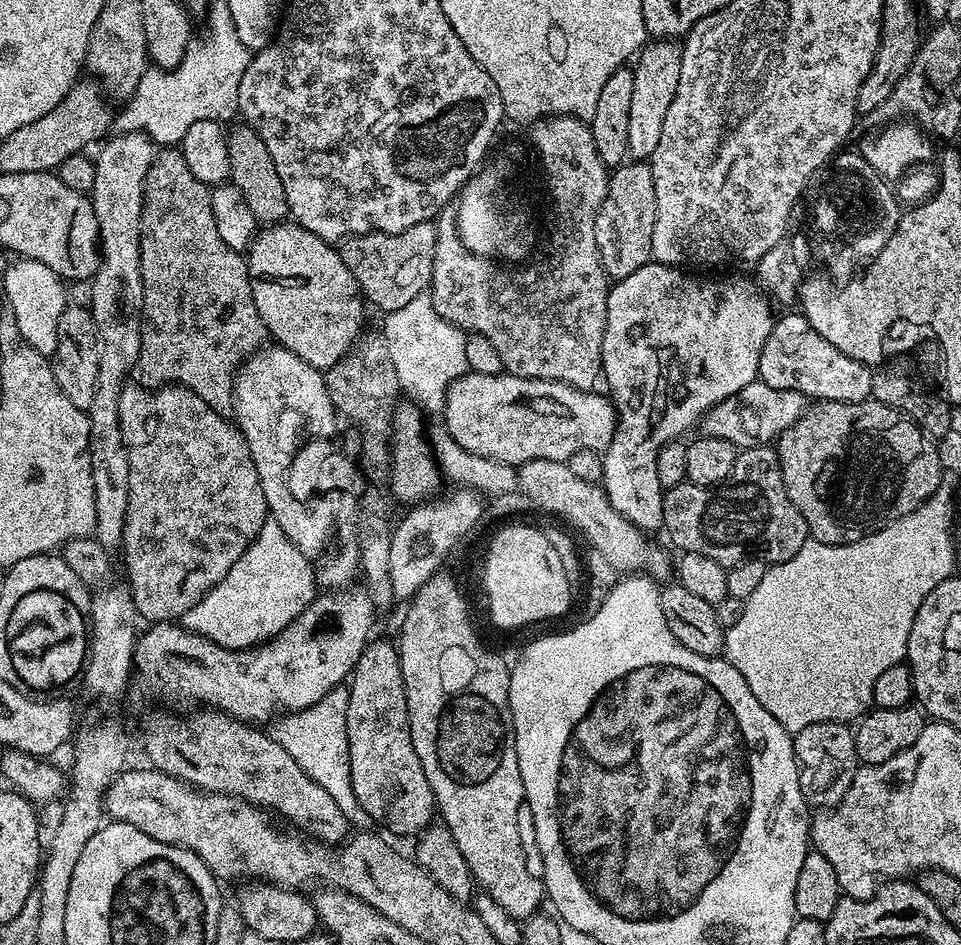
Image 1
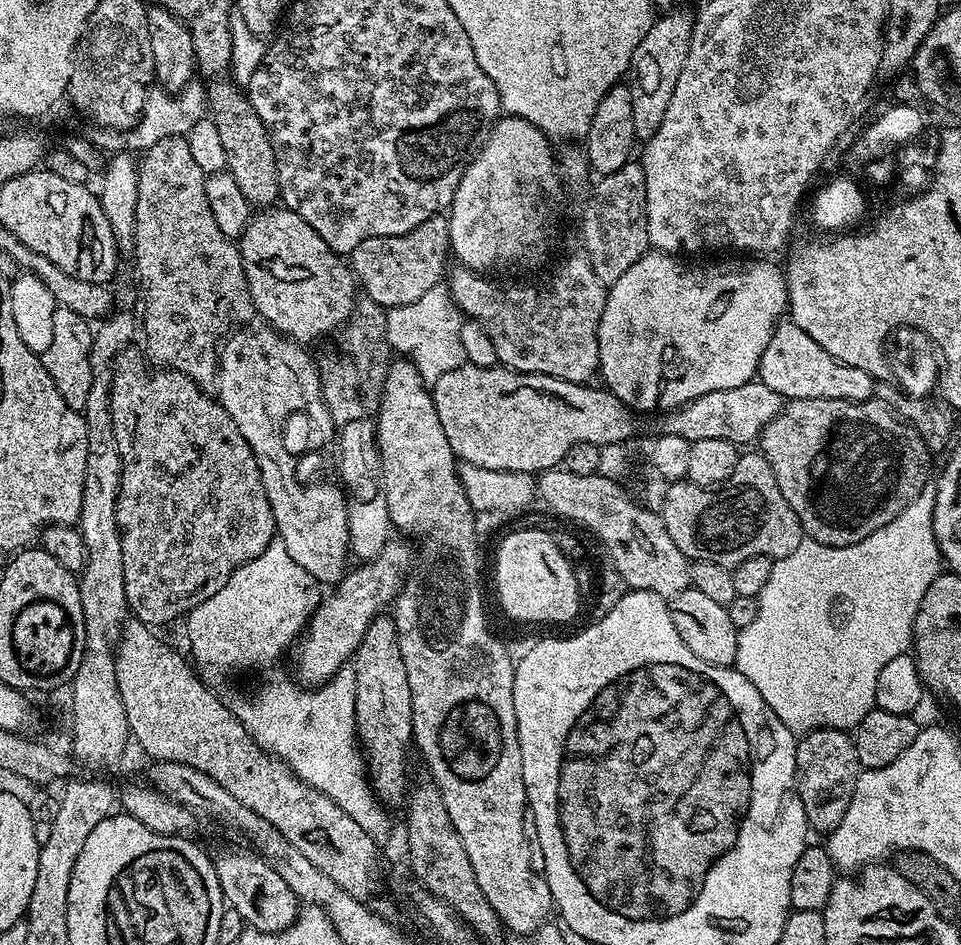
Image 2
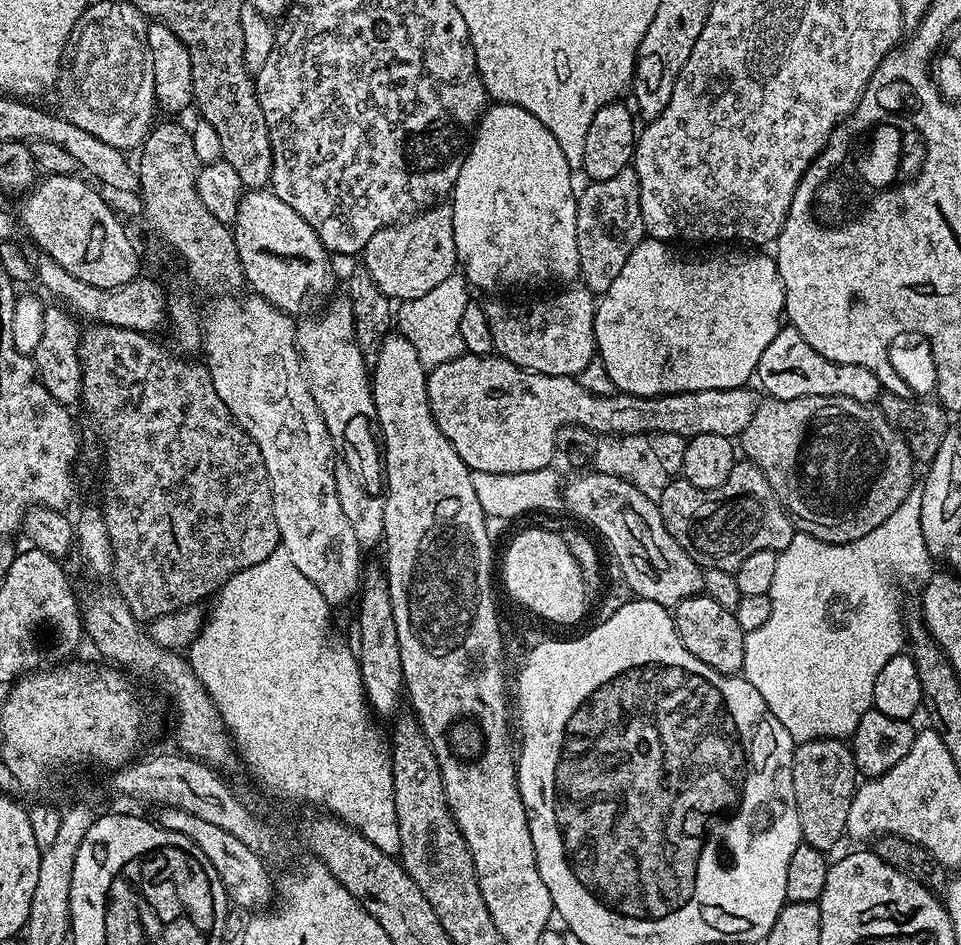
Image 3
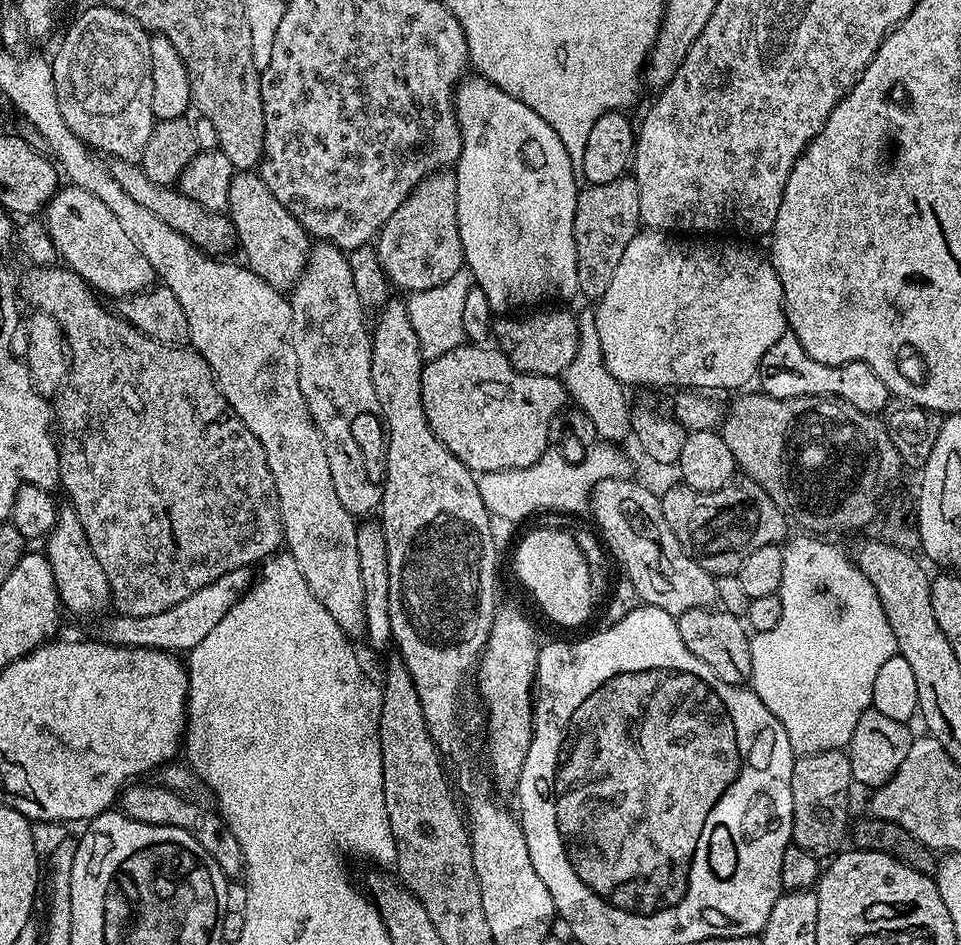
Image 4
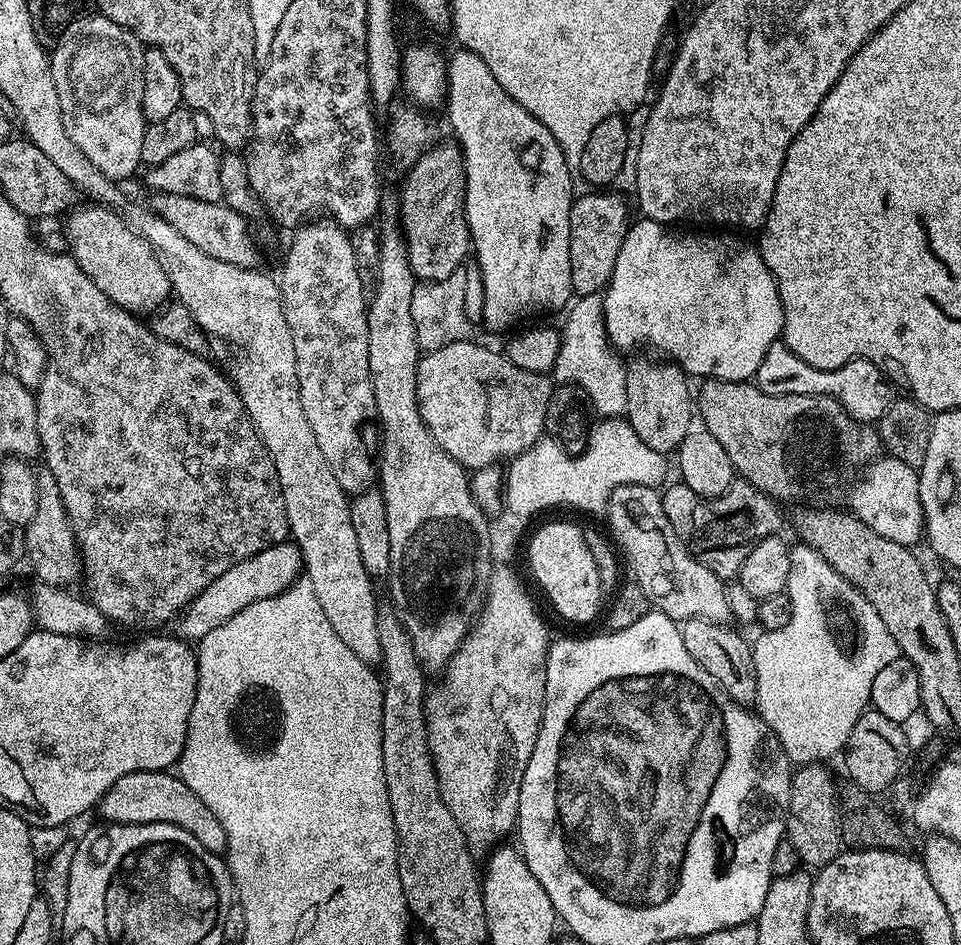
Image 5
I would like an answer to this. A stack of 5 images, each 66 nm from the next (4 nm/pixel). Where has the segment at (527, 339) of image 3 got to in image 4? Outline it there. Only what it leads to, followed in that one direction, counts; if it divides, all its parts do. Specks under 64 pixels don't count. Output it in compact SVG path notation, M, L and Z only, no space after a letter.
M532 310L527 314L508 314L497 319L494 324L494 340L499 351L503 352L519 372L559 377L578 354L579 322L575 315L571 316L568 312L540 311L544 310Z

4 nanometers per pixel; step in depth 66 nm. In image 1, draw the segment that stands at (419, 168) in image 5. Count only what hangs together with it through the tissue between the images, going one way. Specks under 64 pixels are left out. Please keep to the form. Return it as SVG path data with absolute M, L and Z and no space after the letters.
M429 222L395 234L368 232L364 236L349 236L338 251L342 262L346 262L346 270L354 274L365 301L387 314L406 306L431 285L435 241L436 226Z

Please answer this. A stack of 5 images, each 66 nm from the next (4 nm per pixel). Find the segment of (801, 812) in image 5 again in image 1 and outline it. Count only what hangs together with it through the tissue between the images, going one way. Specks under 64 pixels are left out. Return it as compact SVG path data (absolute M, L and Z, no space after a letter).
M838 720L814 722L814 726L806 726L806 730L792 736L792 745L800 771L804 801L816 810L835 808L838 802L842 802L846 790L850 790L856 769L861 767L856 753L855 731L847 723Z

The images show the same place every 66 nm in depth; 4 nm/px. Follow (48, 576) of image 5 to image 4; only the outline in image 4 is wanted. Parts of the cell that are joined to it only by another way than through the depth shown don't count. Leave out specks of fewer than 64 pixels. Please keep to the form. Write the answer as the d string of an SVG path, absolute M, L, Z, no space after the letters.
M71 506L61 507L57 511L56 524L48 533L42 551L48 557L50 570L54 574L60 603L67 611L69 608L80 616L109 611L112 591L106 582L106 574L102 574L102 566L98 566L98 558L94 558L94 550L90 550L88 545L86 530L82 530L82 522L78 522L78 514Z

